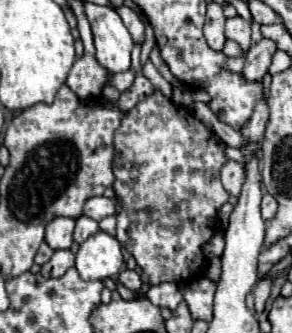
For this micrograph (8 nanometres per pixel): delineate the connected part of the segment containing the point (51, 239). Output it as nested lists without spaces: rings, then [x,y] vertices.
[[[58,216],[52,222],[48,222],[48,226],[46,226],[46,242],[50,244],[50,248],[54,248],[54,250],[70,248],[72,242],[74,242],[74,238],[72,238],[74,224],[76,224],[76,220],[66,218],[66,216]]]

